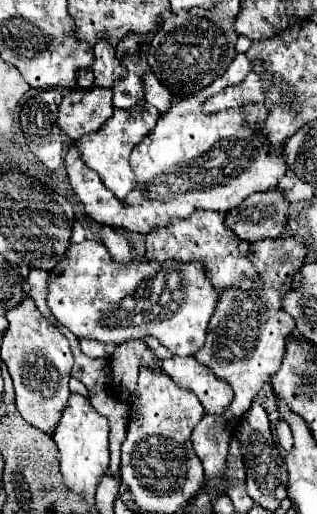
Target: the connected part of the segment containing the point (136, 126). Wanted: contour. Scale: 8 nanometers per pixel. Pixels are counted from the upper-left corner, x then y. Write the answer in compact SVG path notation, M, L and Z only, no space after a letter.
M141 101L141 105L133 105L133 109L125 109L125 111L115 109L115 113L109 117L109 121L105 121L105 125L101 129L97 129L95 133L89 133L85 137L79 137L75 141L75 147L81 153L81 159L85 161L85 165L101 177L103 185L107 189L111 189L119 201L125 201L127 195L137 185L137 177L129 163L131 151L135 149L137 143L143 141L145 135L149 135L153 131L153 127L157 125L157 119L159 119L159 111L153 105L149 105L147 101Z

